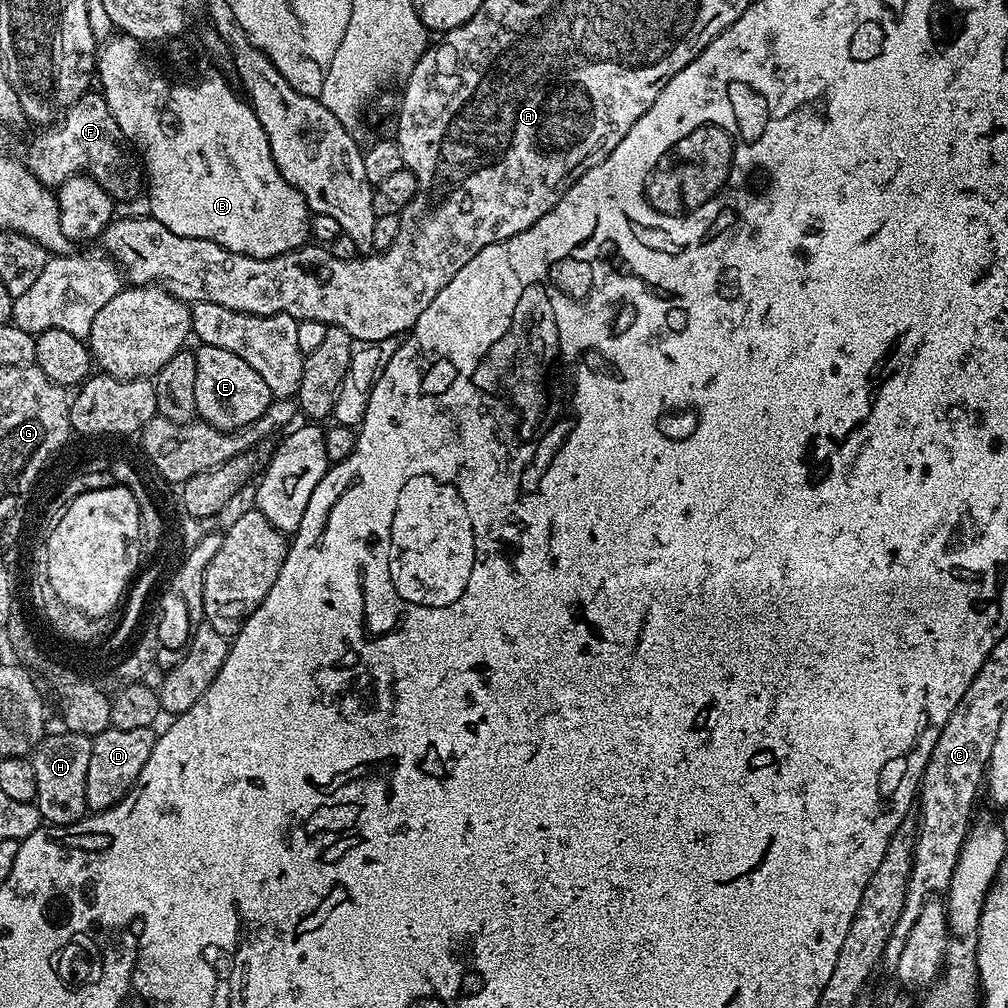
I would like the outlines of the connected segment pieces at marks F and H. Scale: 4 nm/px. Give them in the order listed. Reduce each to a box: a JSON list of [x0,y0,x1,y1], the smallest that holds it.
[[28,90,142,202],[31,730,92,827]]

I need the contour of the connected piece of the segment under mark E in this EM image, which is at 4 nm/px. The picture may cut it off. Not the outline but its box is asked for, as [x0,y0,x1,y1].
[194,344,274,432]

